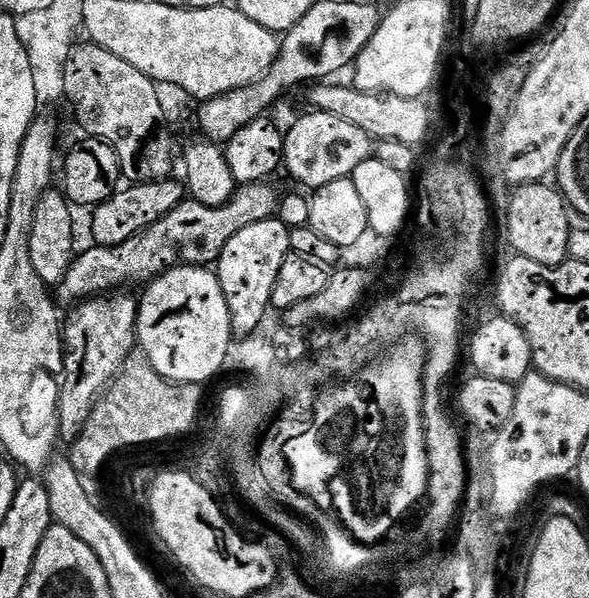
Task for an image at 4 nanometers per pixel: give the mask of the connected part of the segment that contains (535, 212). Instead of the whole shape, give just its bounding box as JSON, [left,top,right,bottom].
[507,182,572,266]

